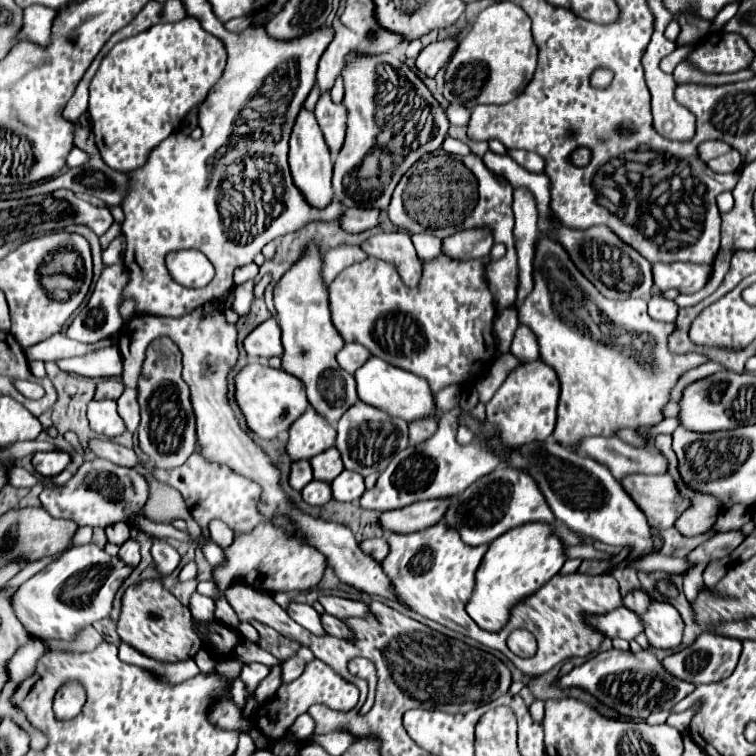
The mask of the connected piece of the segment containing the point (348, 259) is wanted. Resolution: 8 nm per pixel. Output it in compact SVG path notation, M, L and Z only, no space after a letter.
M342 245L342 247L334 247L330 251L324 253L322 257L322 281L326 281L326 285L348 265L364 261L366 253L360 247L350 247L350 245Z

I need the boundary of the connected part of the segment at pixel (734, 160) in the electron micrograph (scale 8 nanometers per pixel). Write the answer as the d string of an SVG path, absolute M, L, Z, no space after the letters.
M730 151L722 157L716 157L708 161L708 167L716 173L734 173L734 169L740 169L742 166L742 157L738 151Z

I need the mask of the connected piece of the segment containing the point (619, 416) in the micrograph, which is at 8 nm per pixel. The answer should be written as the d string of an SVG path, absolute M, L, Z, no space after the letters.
M544 233L536 239L534 253L534 289L518 307L518 321L538 337L540 359L550 365L560 379L560 403L558 403L558 423L554 429L554 439L562 445L574 447L582 437L602 435L612 437L622 427L638 429L642 425L656 425L662 421L662 407L668 403L668 393L678 381L678 377L696 365L706 363L702 355L672 355L666 347L666 337L674 331L674 323L660 323L648 317L644 299L610 301L602 297L578 273L578 267L570 261L570 255L558 241L552 241Z

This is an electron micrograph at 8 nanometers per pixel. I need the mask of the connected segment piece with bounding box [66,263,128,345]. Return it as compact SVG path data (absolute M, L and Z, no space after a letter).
M122 263L104 267L102 275L100 275L100 279L98 279L98 283L96 283L96 287L90 295L88 305L74 317L74 321L68 327L66 335L74 341L84 343L84 345L94 345L102 339L112 337L124 323L124 319L120 315L120 303L122 303L122 289L126 287L126 281L128 281L128 269Z

